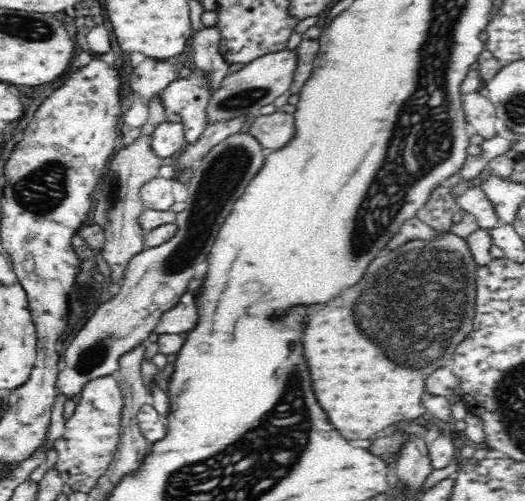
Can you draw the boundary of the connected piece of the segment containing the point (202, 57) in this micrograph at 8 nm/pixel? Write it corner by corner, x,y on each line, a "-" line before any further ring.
214,24
198,30
189,41
189,46
193,50
191,56
194,61
193,66
197,66
201,70
205,70
205,74
209,74
213,90
231,72
230,63
219,51
220,39
221,30

